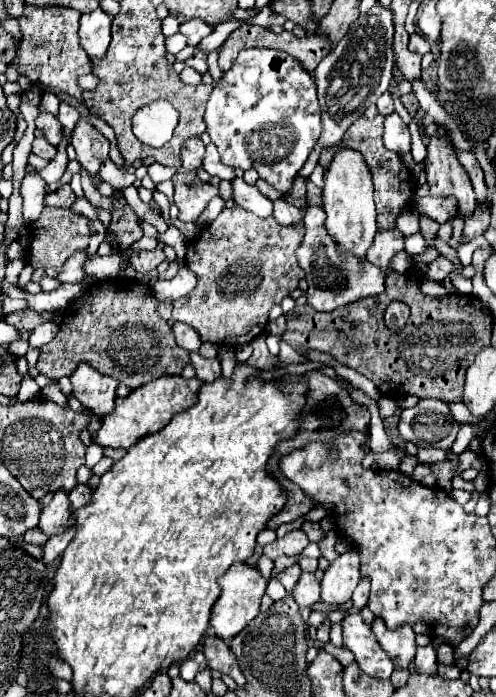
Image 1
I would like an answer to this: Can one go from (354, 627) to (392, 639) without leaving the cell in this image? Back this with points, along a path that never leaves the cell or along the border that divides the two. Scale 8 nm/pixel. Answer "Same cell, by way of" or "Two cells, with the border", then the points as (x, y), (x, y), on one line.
Two cells, with the border (371, 625), (378, 644), (388, 653), (395, 669)

